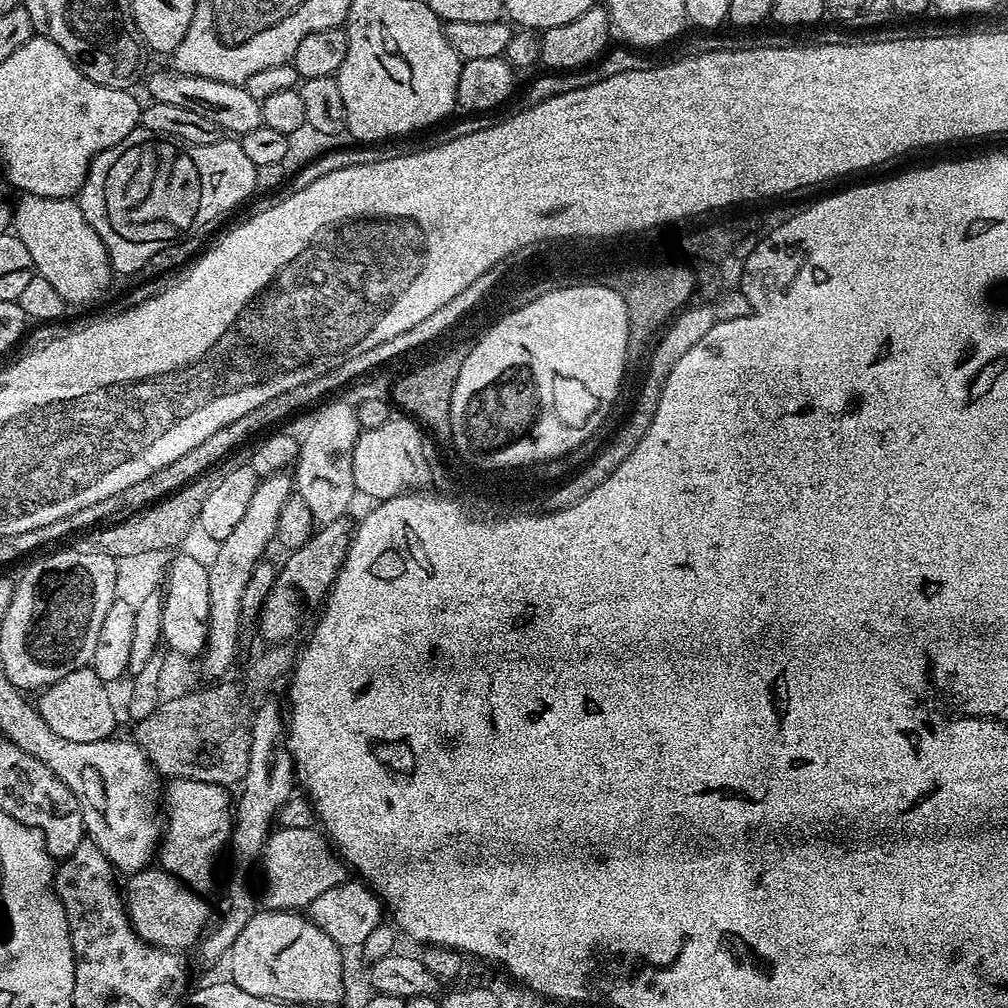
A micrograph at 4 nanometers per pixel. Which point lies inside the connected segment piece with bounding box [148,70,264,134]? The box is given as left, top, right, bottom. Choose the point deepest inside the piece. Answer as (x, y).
(230, 106)

